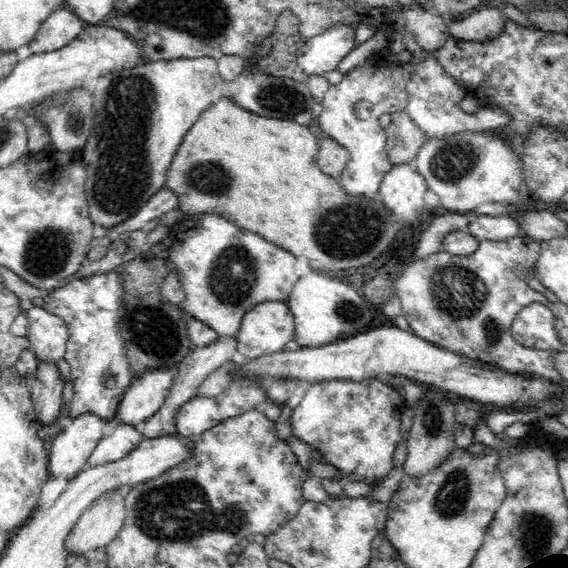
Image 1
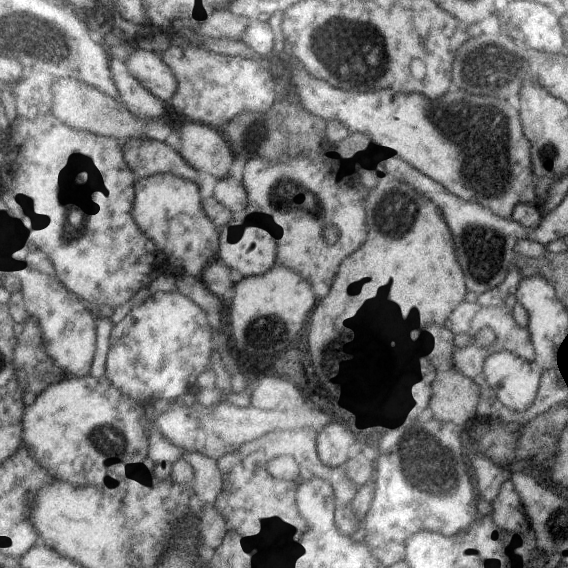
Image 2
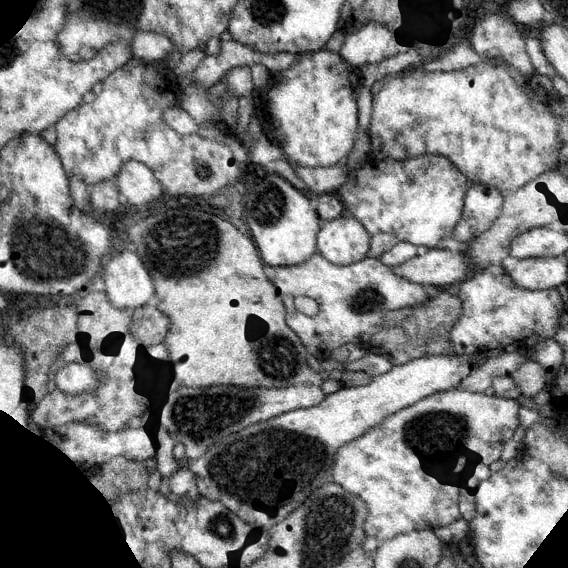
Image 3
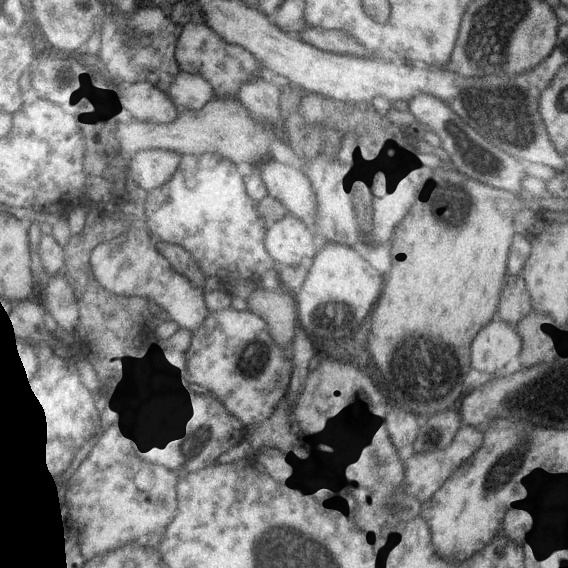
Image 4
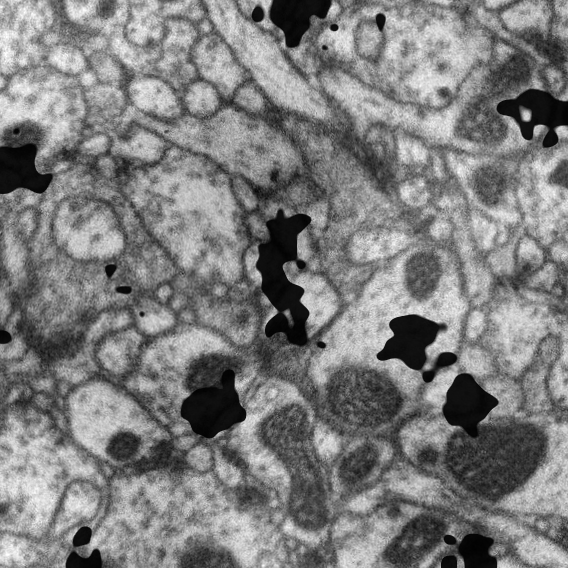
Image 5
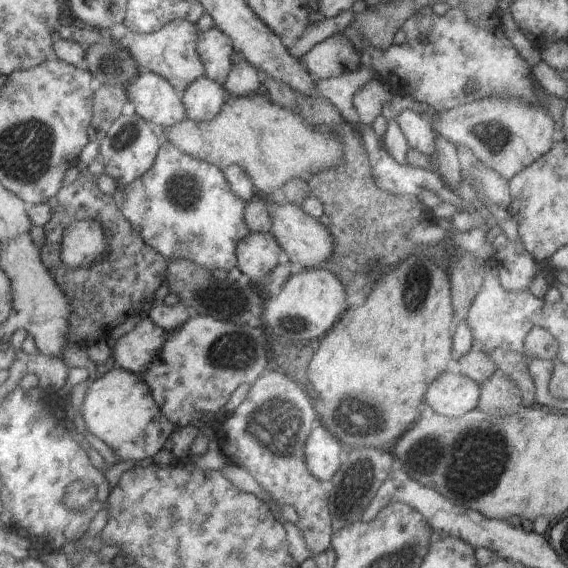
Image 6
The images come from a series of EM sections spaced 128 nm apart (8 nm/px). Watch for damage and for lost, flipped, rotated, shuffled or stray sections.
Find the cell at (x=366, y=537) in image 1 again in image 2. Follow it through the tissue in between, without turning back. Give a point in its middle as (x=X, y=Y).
(x=69, y=327)

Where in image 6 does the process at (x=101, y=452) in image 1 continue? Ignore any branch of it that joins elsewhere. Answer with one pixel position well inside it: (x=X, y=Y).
(x=156, y=101)

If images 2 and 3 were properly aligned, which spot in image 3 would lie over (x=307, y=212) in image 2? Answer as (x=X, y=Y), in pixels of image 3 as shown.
(x=341, y=299)

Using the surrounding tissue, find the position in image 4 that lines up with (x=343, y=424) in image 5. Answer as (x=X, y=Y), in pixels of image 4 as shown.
(x=413, y=408)

